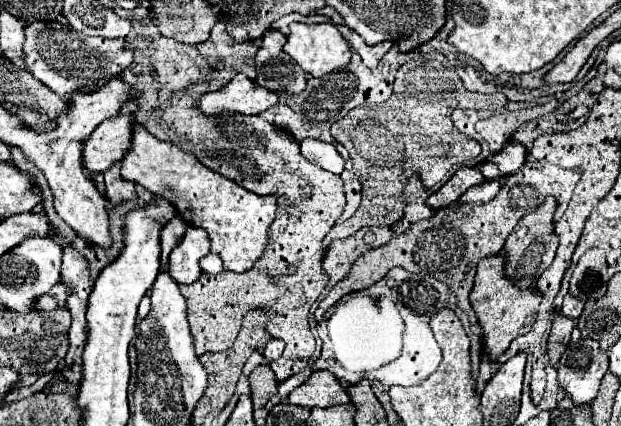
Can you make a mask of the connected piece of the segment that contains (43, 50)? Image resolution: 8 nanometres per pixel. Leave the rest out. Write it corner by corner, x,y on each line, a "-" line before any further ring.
63,22
27,24
25,36
25,68
55,94
67,100
71,100
73,92
95,92
133,62
131,50
125,48
125,38
87,36

